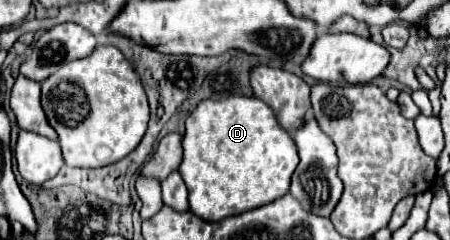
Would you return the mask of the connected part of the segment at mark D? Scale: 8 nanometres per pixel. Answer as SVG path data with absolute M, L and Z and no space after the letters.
M232 95L226 99L204 99L186 119L186 133L182 137L184 157L178 167L188 189L190 211L200 219L220 221L244 211L272 203L288 193L290 177L298 165L298 153L292 137L278 125L274 111L256 97Z

